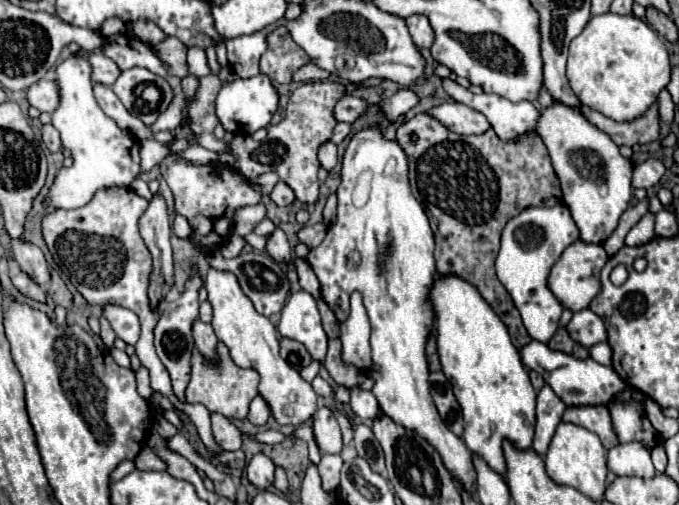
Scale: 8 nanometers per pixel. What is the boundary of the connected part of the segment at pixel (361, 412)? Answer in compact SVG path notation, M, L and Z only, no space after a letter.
M352 389L350 393L350 407L360 419L374 419L380 415L380 405L372 391L364 389Z

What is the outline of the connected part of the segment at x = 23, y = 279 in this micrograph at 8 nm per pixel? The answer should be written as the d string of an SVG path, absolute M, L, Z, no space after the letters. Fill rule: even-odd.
M26 273L14 275L14 277L12 277L12 283L14 283L24 295L28 295L28 297L32 297L32 299L36 299L36 301L46 301L44 289L42 289L36 281L32 281L32 277L28 277Z

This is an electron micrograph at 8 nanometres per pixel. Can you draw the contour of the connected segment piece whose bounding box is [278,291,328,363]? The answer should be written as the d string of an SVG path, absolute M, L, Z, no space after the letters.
M298 291L288 297L278 321L278 331L282 337L302 343L314 361L324 361L328 337L322 329L320 313L310 293Z

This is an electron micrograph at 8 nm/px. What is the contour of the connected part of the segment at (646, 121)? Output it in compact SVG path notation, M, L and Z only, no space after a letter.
M654 103L642 117L632 119L632 121L612 121L608 117L604 117L602 113L588 109L586 105L578 105L578 111L592 123L596 125L600 131L604 131L616 145L628 145L632 147L634 143L650 143L650 141L658 141L660 133L658 133L658 105Z

